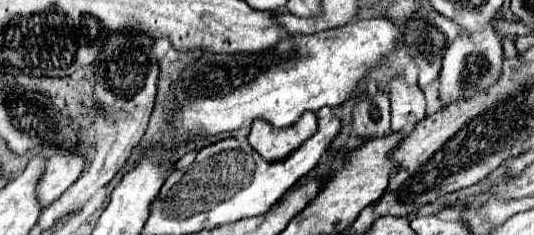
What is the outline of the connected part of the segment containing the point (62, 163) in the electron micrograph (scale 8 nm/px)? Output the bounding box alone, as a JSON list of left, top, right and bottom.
[38,153,86,207]

